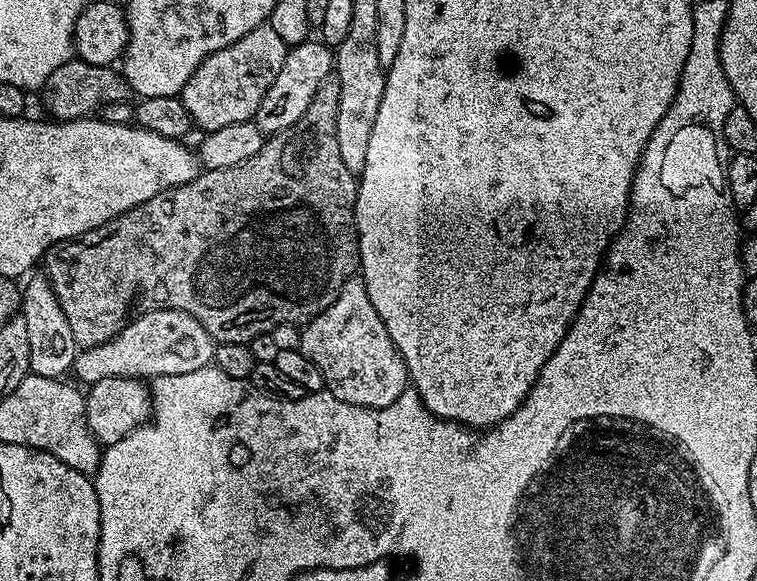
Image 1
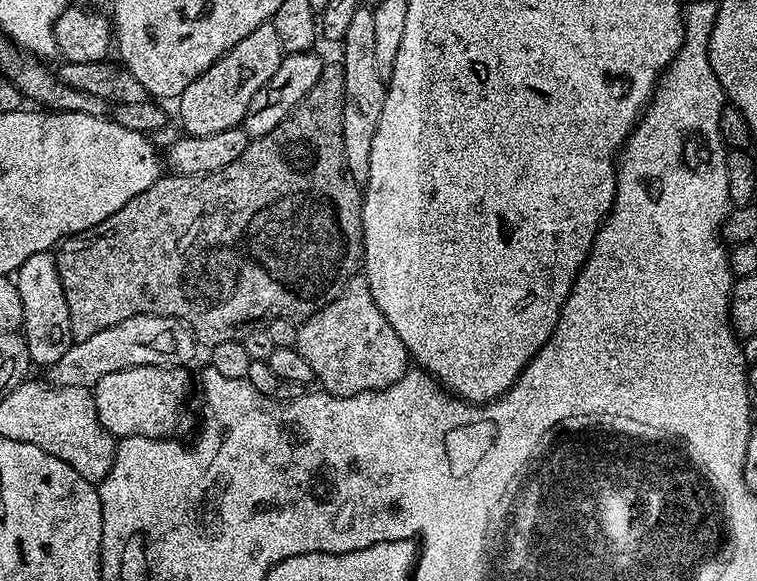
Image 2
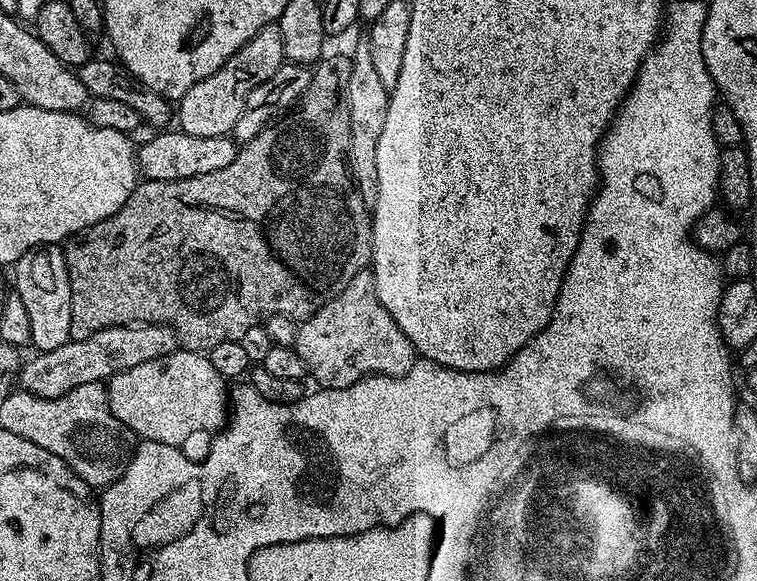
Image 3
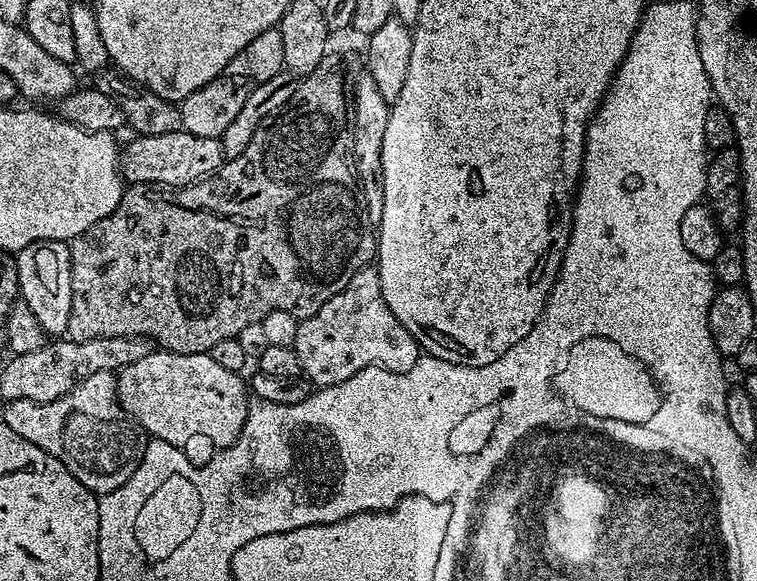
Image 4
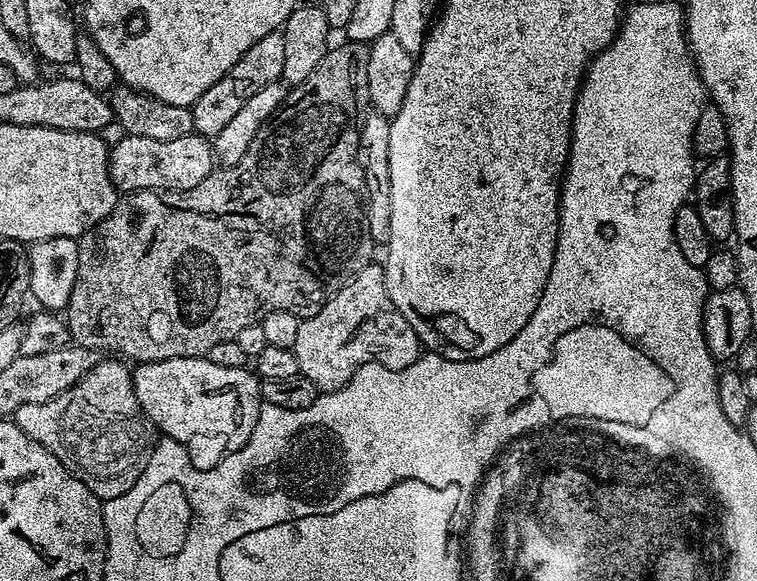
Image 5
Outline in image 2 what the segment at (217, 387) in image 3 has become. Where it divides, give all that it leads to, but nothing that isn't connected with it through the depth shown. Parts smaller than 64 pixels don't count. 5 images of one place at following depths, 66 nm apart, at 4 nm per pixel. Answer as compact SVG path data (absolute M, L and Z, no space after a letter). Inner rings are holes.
M134 366L106 374L94 385L96 413L107 432L117 438L145 436L151 440L172 438L184 416L184 403L188 400L187 367L165 368L158 366Z

